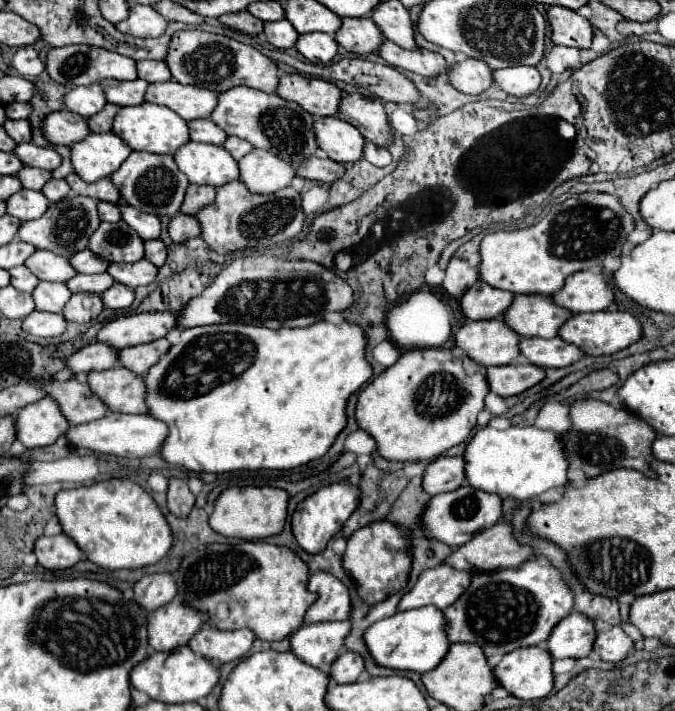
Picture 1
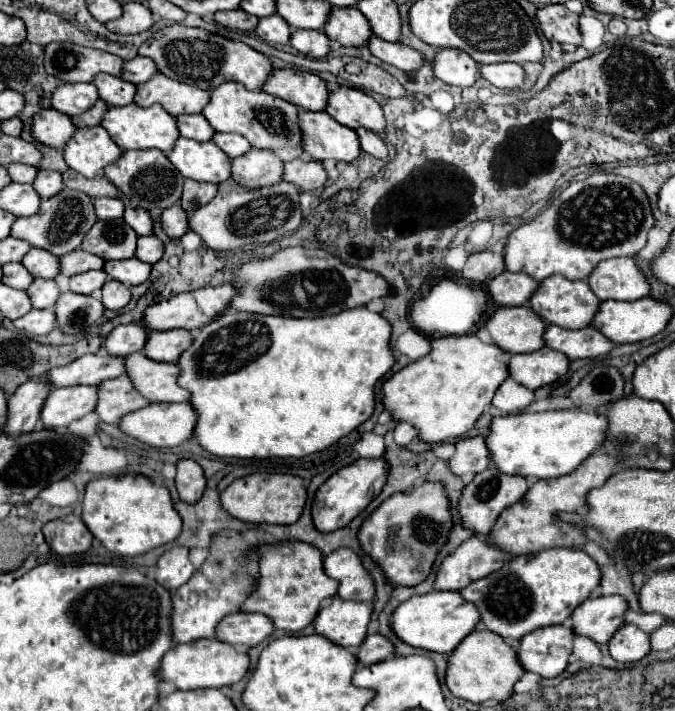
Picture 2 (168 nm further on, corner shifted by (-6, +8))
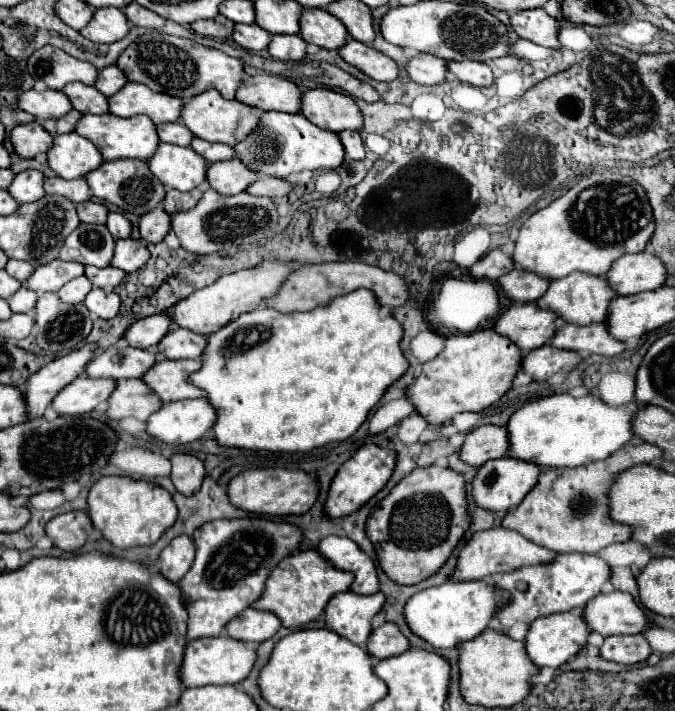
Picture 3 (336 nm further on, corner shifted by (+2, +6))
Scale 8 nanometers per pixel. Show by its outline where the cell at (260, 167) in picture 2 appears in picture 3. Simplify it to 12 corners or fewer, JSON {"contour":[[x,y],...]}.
{"contour":[[236,157],[208,165],[208,185],[236,195],[258,175]]}

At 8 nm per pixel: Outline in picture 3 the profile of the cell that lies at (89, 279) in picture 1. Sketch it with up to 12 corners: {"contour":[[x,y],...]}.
{"contour":[[82,275],[58,291],[64,303],[80,303],[92,289]]}

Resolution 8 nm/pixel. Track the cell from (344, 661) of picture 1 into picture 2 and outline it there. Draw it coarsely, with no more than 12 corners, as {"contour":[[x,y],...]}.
{"contour":[[374,633],[358,649],[358,663],[372,665],[394,655],[392,643]]}

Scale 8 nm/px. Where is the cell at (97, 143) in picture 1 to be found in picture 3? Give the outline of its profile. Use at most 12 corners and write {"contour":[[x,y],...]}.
{"contour":[[74,131],[54,135],[46,155],[64,179],[86,177],[100,151]]}

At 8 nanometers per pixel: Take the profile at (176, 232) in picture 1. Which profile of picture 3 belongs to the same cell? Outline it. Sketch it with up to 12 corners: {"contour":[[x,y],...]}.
{"contour":[[162,207],[140,217],[144,241],[160,243],[170,231],[170,215]]}

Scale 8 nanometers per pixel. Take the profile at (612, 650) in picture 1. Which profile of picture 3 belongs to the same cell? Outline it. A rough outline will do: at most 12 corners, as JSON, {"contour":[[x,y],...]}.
{"contour":[[612,635],[600,655],[614,663],[644,663],[652,649],[644,635]]}

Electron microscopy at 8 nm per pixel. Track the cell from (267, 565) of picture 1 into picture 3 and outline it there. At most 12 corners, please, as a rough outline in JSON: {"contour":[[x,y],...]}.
{"contour":[[316,549],[278,563],[252,607],[284,627],[314,621],[352,573]]}

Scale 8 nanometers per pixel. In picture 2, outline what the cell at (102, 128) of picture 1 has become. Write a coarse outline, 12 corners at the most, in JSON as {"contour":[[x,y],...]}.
{"contour":[[98,99],[92,109],[72,117],[76,127],[98,125],[108,103]]}

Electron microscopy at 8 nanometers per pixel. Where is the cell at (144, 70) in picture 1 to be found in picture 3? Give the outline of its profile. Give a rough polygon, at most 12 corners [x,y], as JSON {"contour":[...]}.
{"contour":[[104,67],[96,77],[102,95],[114,95],[126,83],[116,67]]}

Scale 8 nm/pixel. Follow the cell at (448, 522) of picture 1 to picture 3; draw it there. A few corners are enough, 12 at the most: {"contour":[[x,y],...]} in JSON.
{"contour":[[508,457],[478,469],[474,501],[514,509],[538,483],[540,467]]}

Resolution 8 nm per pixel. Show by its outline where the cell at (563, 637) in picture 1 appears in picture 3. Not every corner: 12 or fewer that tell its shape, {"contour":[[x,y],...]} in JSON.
{"contour":[[622,591],[584,607],[588,627],[604,637],[636,635],[652,621]]}

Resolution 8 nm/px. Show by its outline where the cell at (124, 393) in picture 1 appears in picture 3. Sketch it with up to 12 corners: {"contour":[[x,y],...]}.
{"contour":[[162,359],[142,379],[164,403],[206,397],[188,383],[202,361]]}

